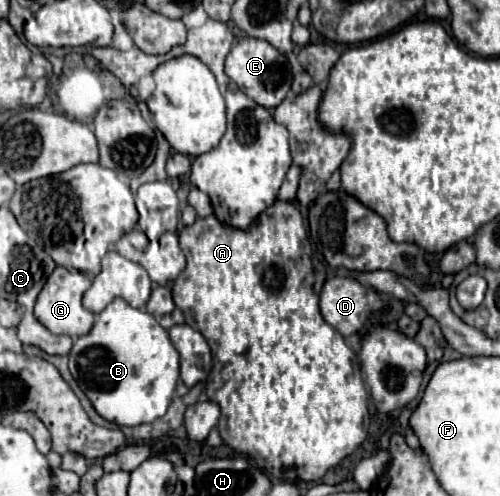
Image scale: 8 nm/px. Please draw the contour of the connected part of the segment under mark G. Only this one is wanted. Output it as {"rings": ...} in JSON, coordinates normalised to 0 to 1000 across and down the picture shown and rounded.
{"rings":[[[116,536],[104,548],[104,556],[92,565],[92,573],[88,573],[88,581],[84,581],[84,589],[72,605],[72,617],[68,617],[72,641],[100,669],[112,669],[112,673],[132,673],[132,677],[144,677],[144,681],[176,673],[184,665],[184,653],[188,653],[188,633],[164,617],[164,593],[180,581],[180,573],[184,569],[168,548]]]}

